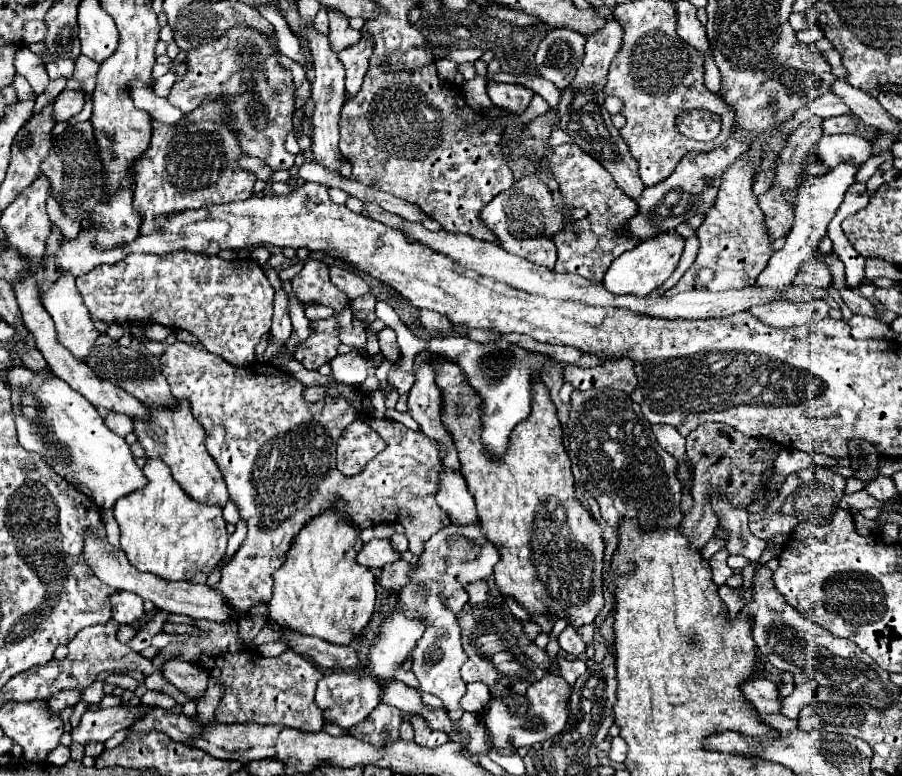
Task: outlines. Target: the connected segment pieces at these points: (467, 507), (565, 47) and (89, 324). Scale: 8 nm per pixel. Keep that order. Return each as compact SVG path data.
M444 469L440 475L440 491L436 495L438 505L448 513L450 521L460 525L472 523L478 519L474 497L470 495L466 481L460 473Z
M552 29L538 45L534 55L540 77L564 89L582 63L586 37L570 29Z
M60 275L60 279L50 287L50 291L44 295L44 307L50 313L50 317L56 323L56 333L58 333L58 343L62 347L66 347L72 355L76 355L76 359L86 361L94 341L98 339L98 329L94 327L94 321L90 319L90 313L86 311L86 305L74 285L74 277L72 275Z

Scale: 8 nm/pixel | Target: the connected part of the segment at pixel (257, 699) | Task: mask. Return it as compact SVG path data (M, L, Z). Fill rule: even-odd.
M196 621L196 625L210 633L206 639L190 637L188 645L168 645L152 661L154 667L160 667L164 659L178 657L182 661L202 665L212 677L224 683L224 697L216 709L218 723L258 723L258 725L284 725L296 731L320 731L324 727L322 711L314 703L316 683L322 679L322 673L314 663L294 655L286 649L278 657L263 657L254 651L242 649L238 641L236 623L212 623Z

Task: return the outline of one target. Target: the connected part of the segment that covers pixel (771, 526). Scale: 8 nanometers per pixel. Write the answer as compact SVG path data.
M782 511L766 517L766 519L760 519L760 521L754 521L750 523L750 531L756 535L756 537L762 537L762 539L770 539L778 533L792 533L792 529L798 525L798 519L792 517L792 515L784 515Z

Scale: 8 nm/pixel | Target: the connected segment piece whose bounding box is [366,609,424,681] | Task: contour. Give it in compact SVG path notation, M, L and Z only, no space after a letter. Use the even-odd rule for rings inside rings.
M394 609L392 615L386 617L378 639L370 647L370 663L366 669L370 669L378 679L394 679L394 669L402 665L402 661L410 655L422 633L422 621L408 619L398 609Z

